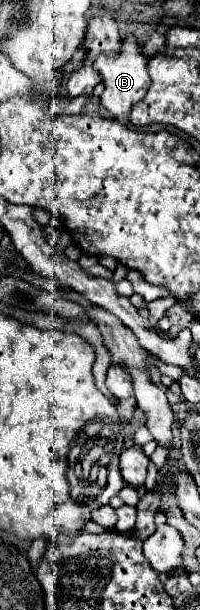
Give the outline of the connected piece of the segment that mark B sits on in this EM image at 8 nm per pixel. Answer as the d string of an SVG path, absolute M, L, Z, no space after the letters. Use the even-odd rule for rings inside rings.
M126 37L120 43L120 51L116 55L100 53L94 61L94 69L102 73L104 93L100 95L102 105L106 109L108 117L114 117L118 121L126 121L130 117L130 109L144 99L146 91L150 89L150 75L148 75L148 57L142 53L142 45L134 37Z

